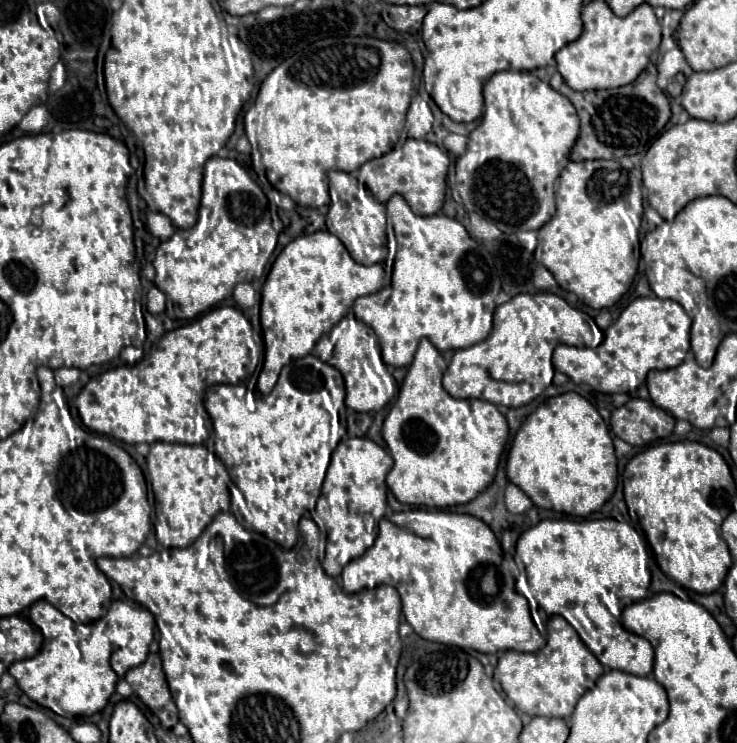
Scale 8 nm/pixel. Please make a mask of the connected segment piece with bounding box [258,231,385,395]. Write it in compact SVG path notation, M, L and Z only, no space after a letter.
M328 231L302 235L288 243L276 257L262 287L260 323L266 353L258 389L268 395L276 385L280 369L288 361L308 355L318 339L348 313L354 299L380 291L384 287L384 274L380 264L366 267L356 263L342 241Z

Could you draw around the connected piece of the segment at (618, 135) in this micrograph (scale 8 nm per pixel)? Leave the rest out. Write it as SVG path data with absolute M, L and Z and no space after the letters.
M650 63L634 83L606 89L606 91L572 91L566 83L560 93L566 95L580 117L580 137L572 149L572 161L586 159L620 159L624 155L636 155L646 151L652 141L662 133L670 119L670 103L664 91L656 85L656 67Z

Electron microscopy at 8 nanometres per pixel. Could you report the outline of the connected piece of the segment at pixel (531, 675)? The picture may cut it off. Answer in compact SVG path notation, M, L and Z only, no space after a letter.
M552 617L547 623L546 645L535 653L506 651L496 665L500 685L506 697L528 715L568 717L576 701L592 689L596 679L604 673L600 661L576 635L574 627L564 617Z

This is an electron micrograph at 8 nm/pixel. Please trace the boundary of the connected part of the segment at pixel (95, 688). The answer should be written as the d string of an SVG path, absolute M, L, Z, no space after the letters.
M38 601L30 607L30 619L42 631L44 645L36 657L10 665L8 671L16 679L18 687L32 701L52 709L56 715L94 715L104 709L118 683L118 675L110 667L110 657L116 651L116 643L112 641L114 635L108 617L90 625L76 625L54 605Z

